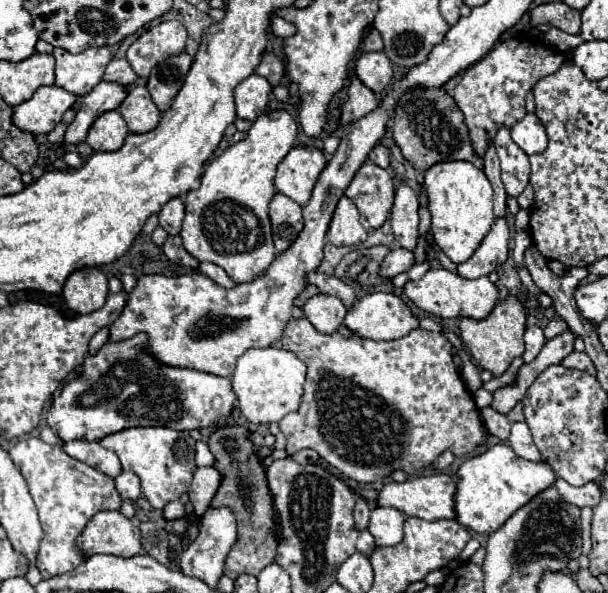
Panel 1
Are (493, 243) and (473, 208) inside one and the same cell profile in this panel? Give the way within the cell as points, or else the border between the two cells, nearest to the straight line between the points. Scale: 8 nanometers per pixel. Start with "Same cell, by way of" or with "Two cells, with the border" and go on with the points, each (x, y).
Two cells, with the border (457, 264), (464, 263), (473, 256), (473, 253), (479, 248), (479, 245), (481, 245), (487, 233), (491, 230), (496, 219)

